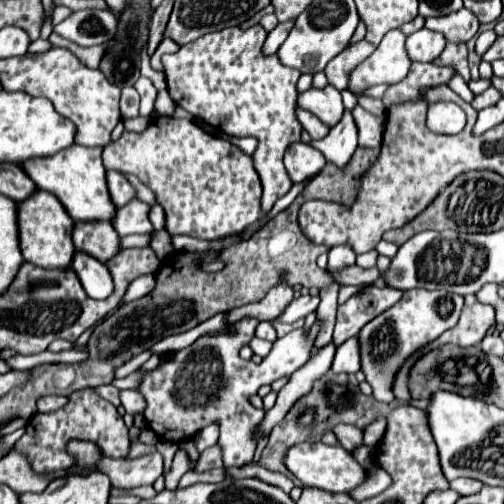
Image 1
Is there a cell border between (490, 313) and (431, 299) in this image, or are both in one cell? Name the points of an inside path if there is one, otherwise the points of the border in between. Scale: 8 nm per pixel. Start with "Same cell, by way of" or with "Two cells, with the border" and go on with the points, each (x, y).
Two cells, with the border (440, 337), (444, 332), (451, 330), (458, 324), (465, 297)

